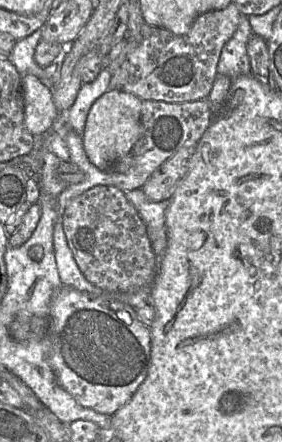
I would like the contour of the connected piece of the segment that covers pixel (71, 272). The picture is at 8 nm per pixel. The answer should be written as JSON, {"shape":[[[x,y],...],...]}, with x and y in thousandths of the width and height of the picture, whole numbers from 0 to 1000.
{"shape":[[[223,486],[191,511],[191,561],[202,611],[223,647],[333,667],[372,663],[309,636],[284,613],[238,550],[223,511]]]}

